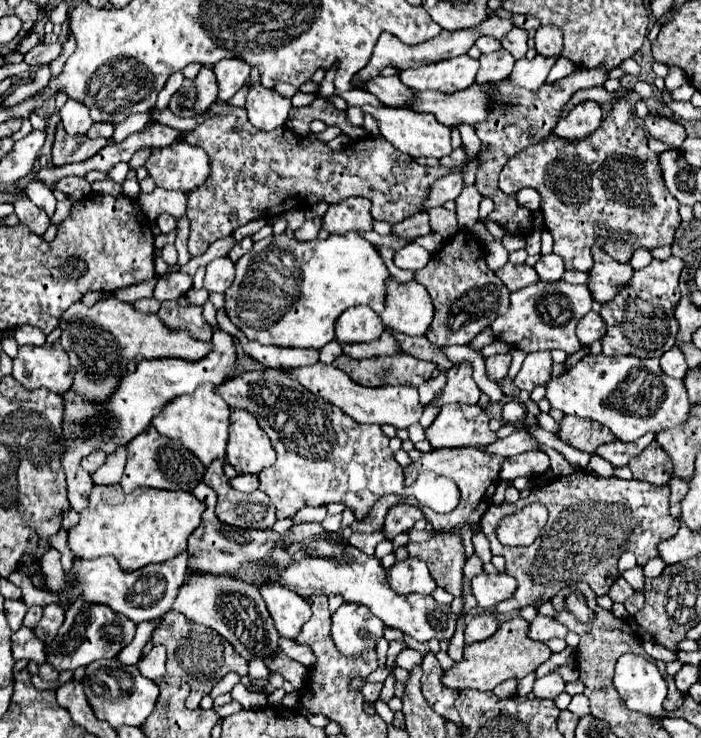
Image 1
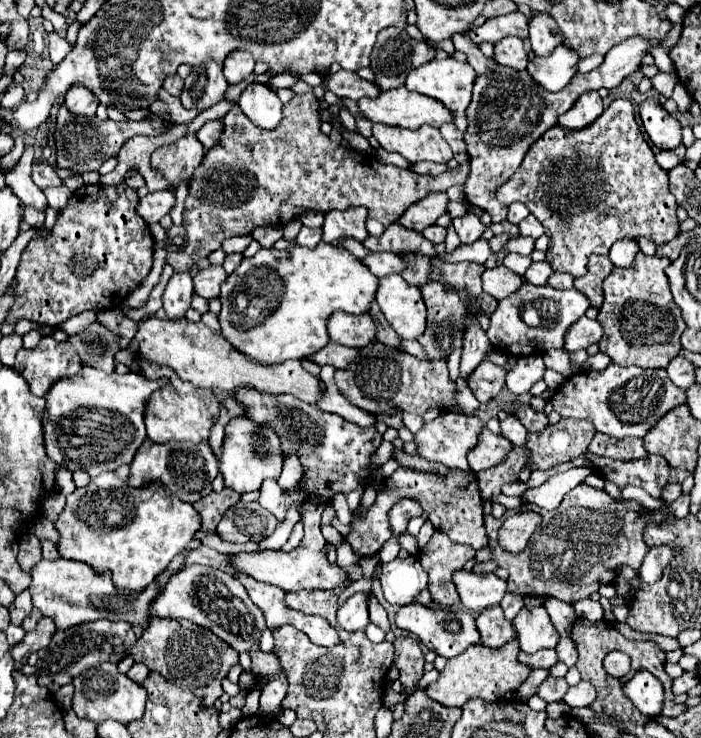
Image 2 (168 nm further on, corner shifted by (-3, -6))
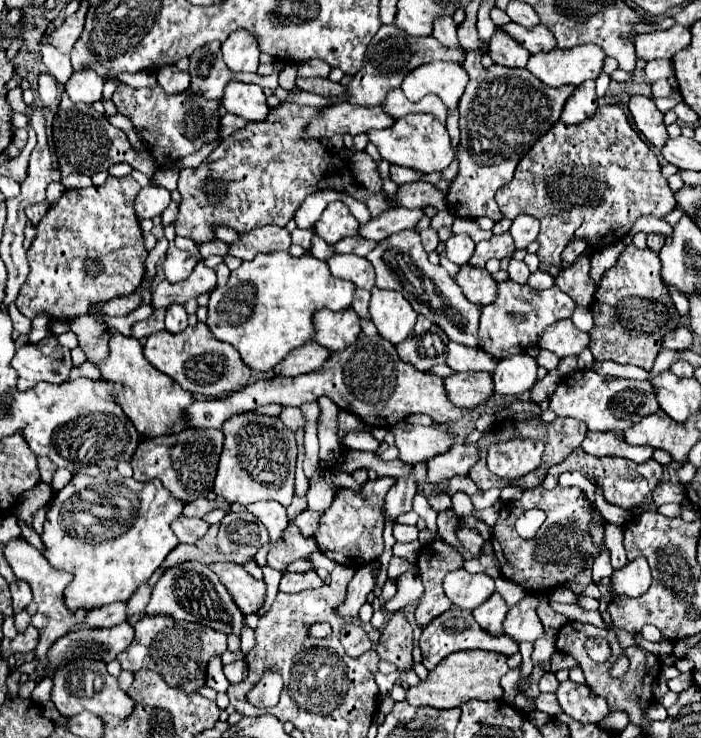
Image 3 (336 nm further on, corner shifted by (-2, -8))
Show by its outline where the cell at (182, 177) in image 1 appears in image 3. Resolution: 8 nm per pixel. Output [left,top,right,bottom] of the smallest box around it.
[111,85,219,167]

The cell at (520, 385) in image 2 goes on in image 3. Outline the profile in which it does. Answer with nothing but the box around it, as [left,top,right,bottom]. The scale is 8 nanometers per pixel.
[493,353,537,395]

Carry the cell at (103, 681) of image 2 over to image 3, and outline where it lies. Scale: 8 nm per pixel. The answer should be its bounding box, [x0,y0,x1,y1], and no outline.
[51,659,135,719]

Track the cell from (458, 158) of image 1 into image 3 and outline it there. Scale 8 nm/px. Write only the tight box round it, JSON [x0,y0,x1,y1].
[391,165,423,185]

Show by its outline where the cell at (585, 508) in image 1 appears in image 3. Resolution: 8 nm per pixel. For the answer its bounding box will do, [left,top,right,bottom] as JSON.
[493,487,607,597]

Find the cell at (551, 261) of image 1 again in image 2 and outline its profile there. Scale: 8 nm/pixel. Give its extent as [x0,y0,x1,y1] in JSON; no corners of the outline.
[524,261,552,285]

